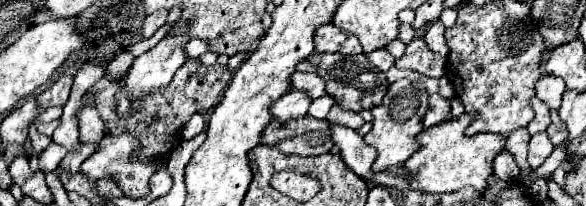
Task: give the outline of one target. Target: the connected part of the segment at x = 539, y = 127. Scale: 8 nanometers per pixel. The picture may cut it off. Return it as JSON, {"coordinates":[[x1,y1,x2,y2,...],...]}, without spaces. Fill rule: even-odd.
{"coordinates":[[531,98,531,108,533,108,533,112,535,112,535,118,529,122,527,130,529,130,529,134,533,136,533,134,537,134,537,132,545,132,551,120,549,120,549,108,547,108,539,98]]}

